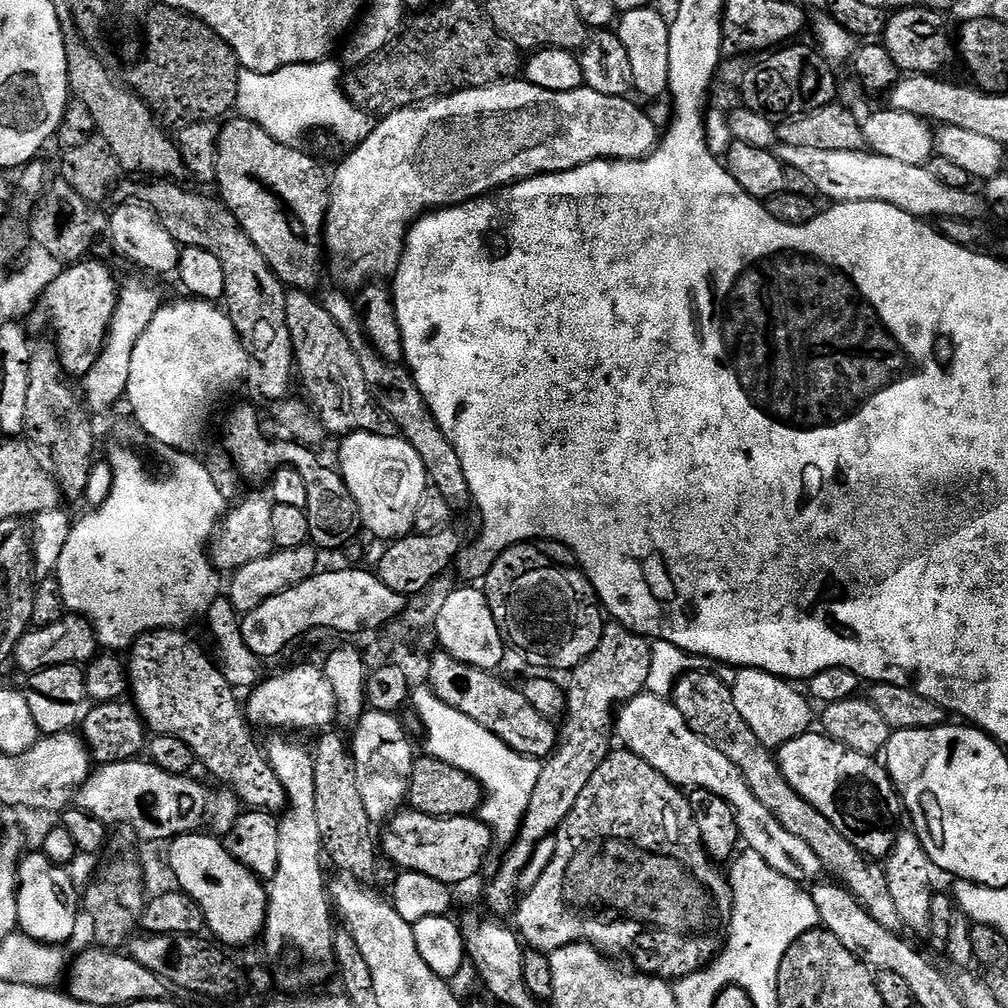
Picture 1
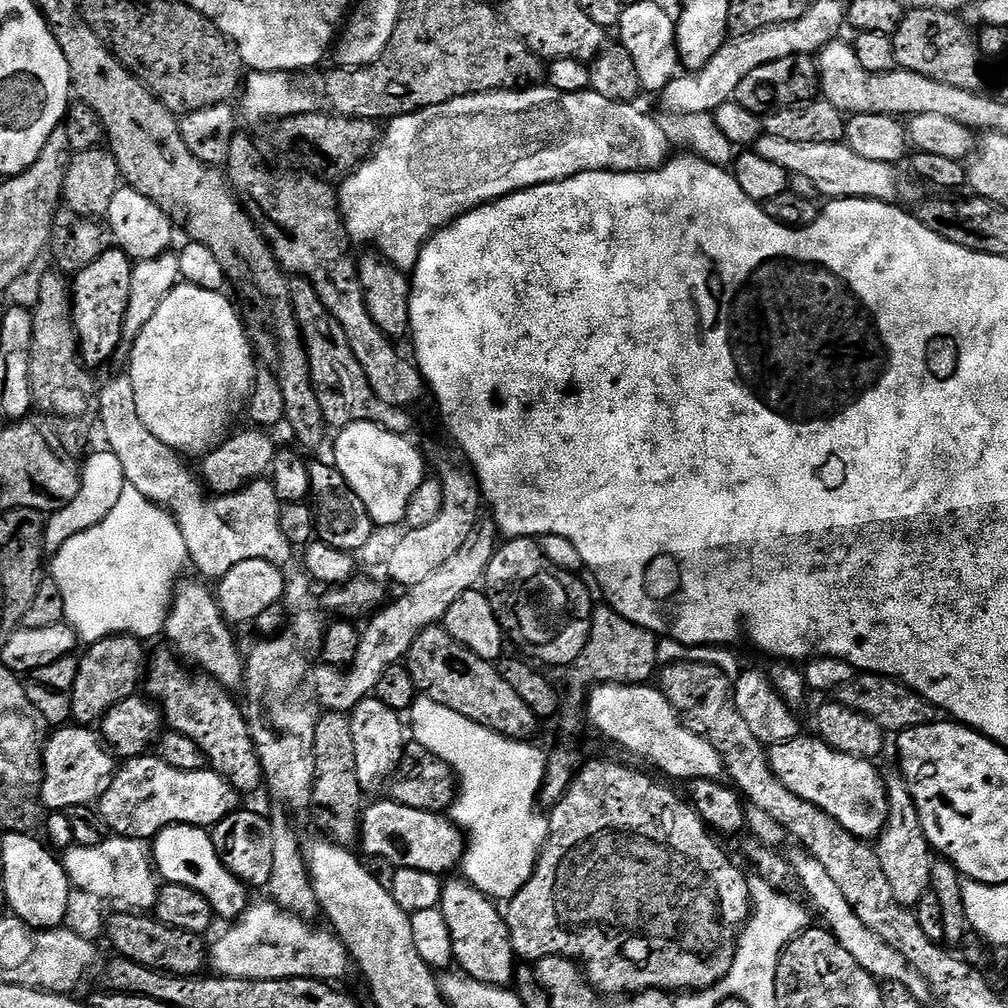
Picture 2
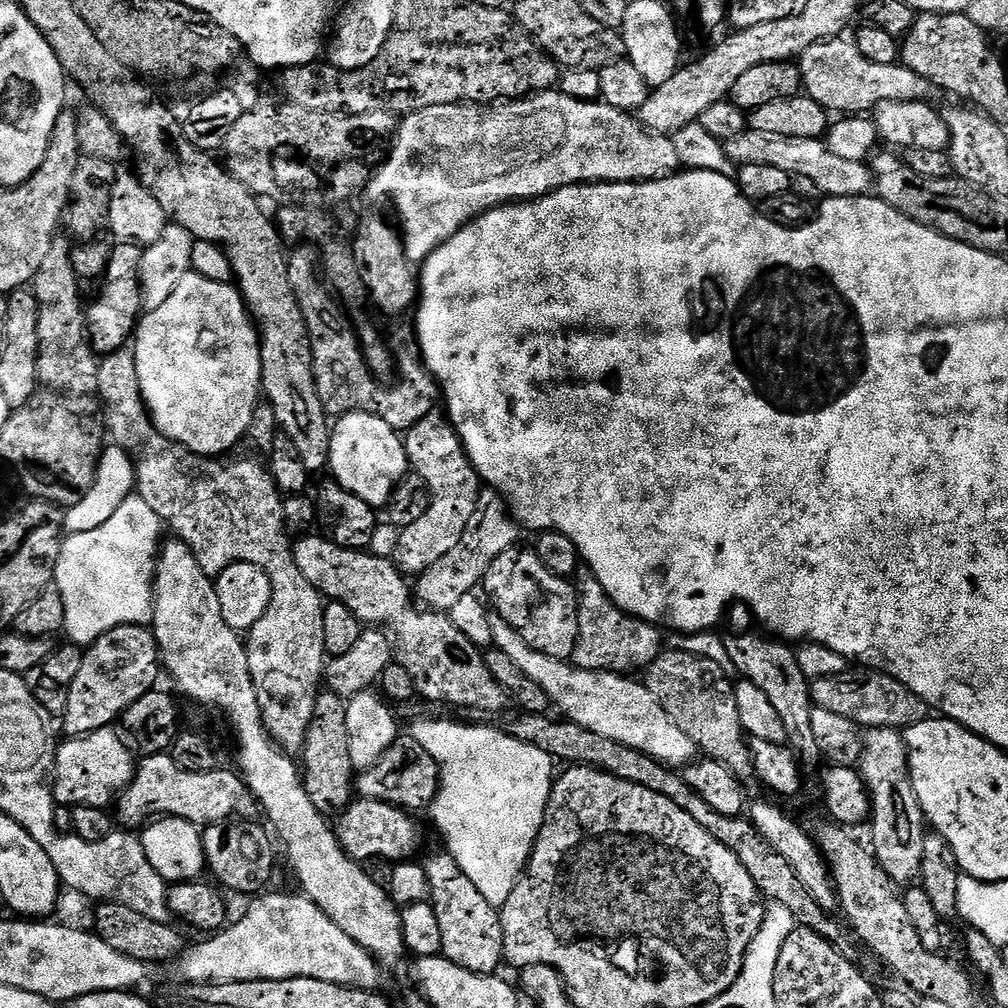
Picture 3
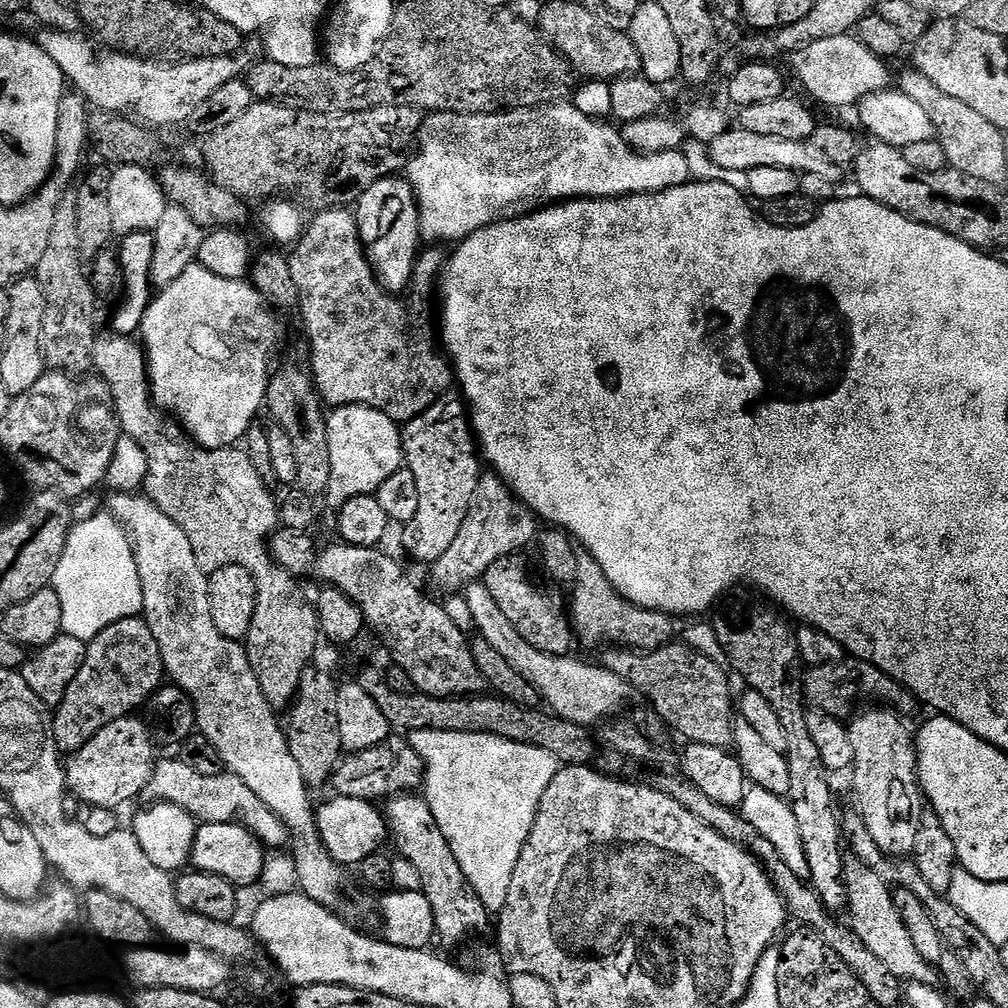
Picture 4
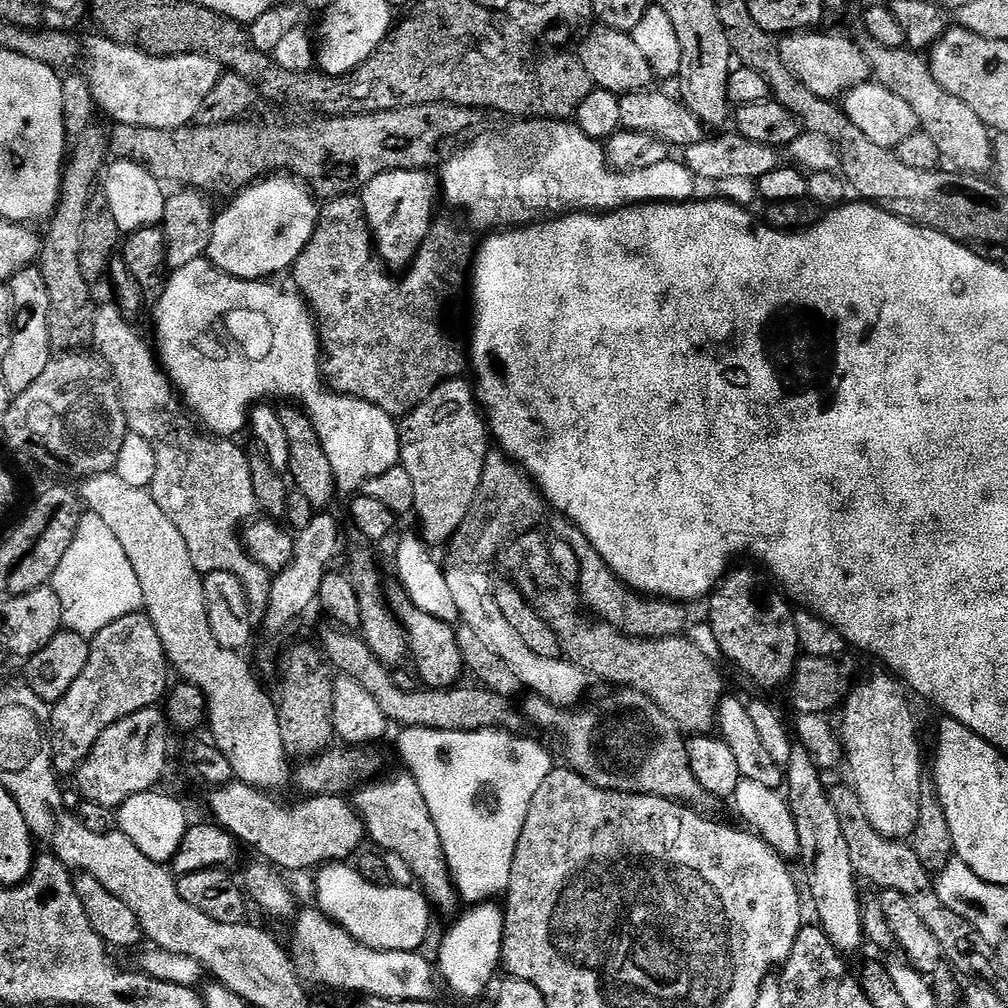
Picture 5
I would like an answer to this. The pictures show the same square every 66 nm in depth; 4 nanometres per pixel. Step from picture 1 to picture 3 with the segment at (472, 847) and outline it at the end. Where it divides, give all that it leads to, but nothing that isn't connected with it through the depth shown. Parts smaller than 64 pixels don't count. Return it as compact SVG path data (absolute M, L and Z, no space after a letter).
M360 798L339 813L337 820L340 821L335 821L334 831L342 850L352 860L363 862L382 858L393 862L408 862L419 857L416 855L424 840L419 826L411 819L415 820L405 809L395 808L381 800Z

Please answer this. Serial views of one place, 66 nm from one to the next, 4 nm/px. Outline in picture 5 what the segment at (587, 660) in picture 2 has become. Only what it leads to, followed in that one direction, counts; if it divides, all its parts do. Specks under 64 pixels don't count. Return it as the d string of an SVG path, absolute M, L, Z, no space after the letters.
M559 514L553 517L551 535L557 540L566 542L578 557L579 573L581 574L578 585L580 599L583 607L595 619L614 626L617 632L622 632L626 636L637 636L643 640L670 638L681 635L687 629L690 617L683 603L646 596L628 587L627 584L623 584L614 574L614 570L606 566L602 554L594 550L590 538L586 538L586 534L582 534L582 530L578 530L578 526L574 526L572 520L567 520L565 516Z

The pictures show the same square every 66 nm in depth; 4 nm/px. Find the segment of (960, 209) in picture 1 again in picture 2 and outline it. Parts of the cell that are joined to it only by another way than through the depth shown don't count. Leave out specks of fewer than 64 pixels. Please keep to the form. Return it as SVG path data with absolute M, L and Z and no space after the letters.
M761 135L754 151L774 166L782 166L789 174L803 174L818 186L821 197L838 200L882 200L895 201L900 192L900 180L896 177L897 169L886 162L870 162L862 154L854 154L847 143L830 142L785 142L783 138Z

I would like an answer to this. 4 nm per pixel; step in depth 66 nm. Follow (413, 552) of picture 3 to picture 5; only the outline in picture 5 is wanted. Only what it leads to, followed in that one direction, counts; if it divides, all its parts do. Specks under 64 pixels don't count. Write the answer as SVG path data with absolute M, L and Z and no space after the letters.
M467 379L442 382L422 406L399 421L399 467L414 478L414 516L420 519L419 535L425 544L444 544L460 531L474 502L482 466L490 451L490 433L478 407L476 393Z

